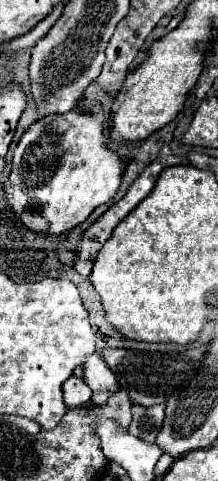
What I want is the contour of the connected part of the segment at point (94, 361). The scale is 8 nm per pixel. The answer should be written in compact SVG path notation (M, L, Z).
M94 350L84 362L84 380L92 388L92 402L102 404L118 390L116 376L110 372L110 366L102 360L102 354Z

